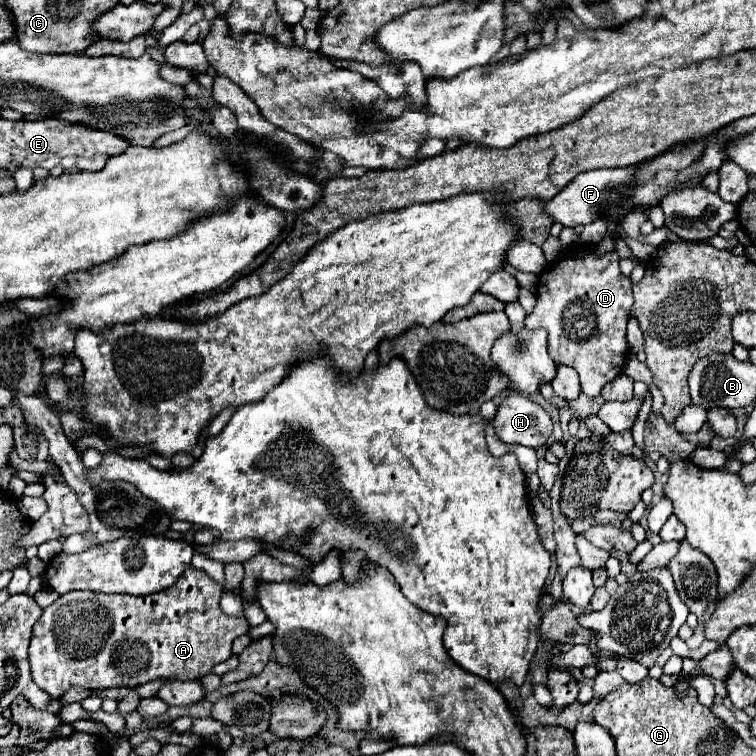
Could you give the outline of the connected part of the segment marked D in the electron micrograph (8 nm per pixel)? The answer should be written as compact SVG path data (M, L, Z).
M592 251L580 253L580 255L566 253L562 259L552 263L538 277L536 307L526 317L526 329L546 329L548 331L550 357L554 359L554 363L574 367L580 375L582 393L586 393L590 397L600 395L600 389L624 371L626 357L628 357L626 323L630 317L630 309L634 305L634 297L632 297L632 283L626 275L622 275L618 261L620 261L620 257L616 251L610 251L604 255L596 255Z

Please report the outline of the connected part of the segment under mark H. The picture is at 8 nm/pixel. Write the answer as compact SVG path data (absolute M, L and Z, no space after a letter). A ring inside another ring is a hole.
M510 393L494 417L494 429L500 441L526 447L544 445L552 433L550 415L520 393Z

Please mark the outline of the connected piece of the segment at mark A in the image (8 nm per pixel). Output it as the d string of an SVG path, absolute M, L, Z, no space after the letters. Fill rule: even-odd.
M186 569L182 577L166 591L150 597L134 595L106 595L94 591L70 591L60 595L50 607L44 609L40 619L34 623L30 639L30 667L34 683L50 697L58 699L70 687L84 689L110 689L130 687L136 689L148 681L194 681L202 679L212 671L214 665L222 663L232 655L232 641L250 631L246 617L226 615L220 607L222 587L212 581L204 571Z

